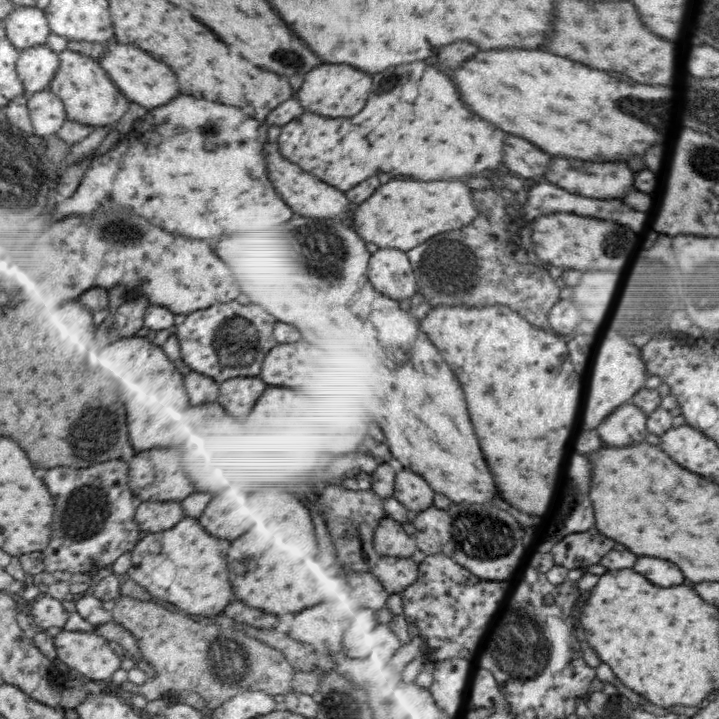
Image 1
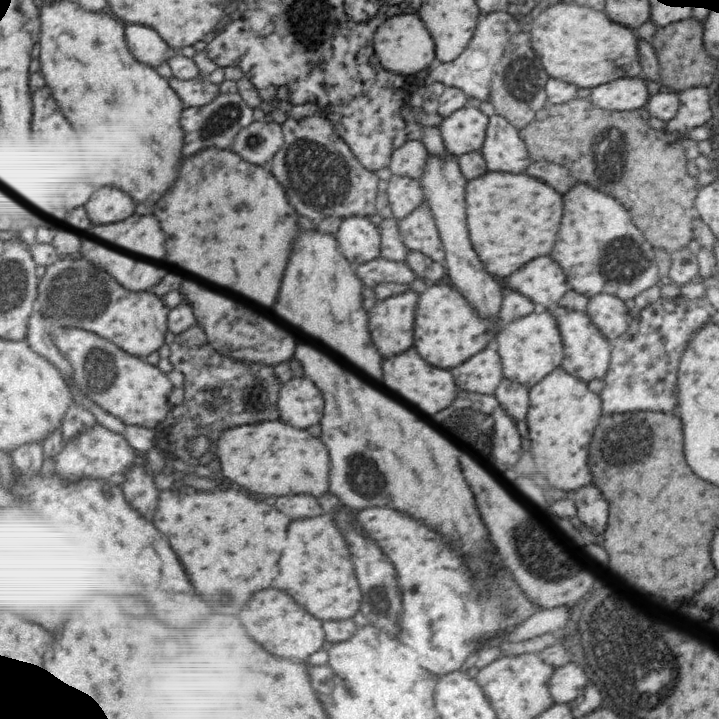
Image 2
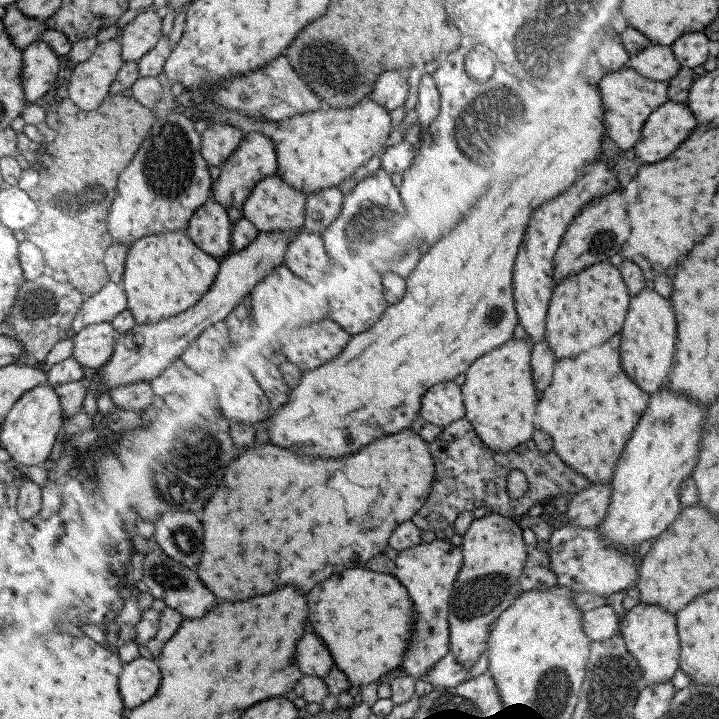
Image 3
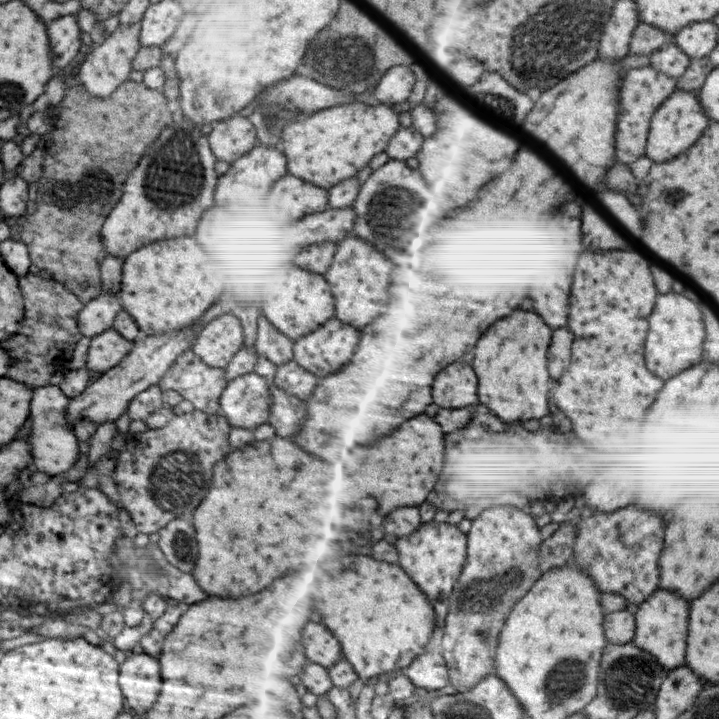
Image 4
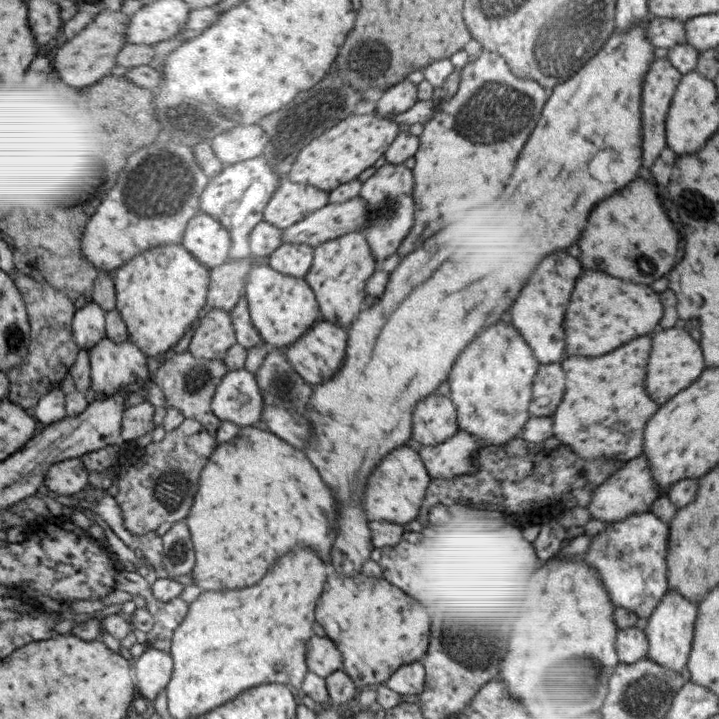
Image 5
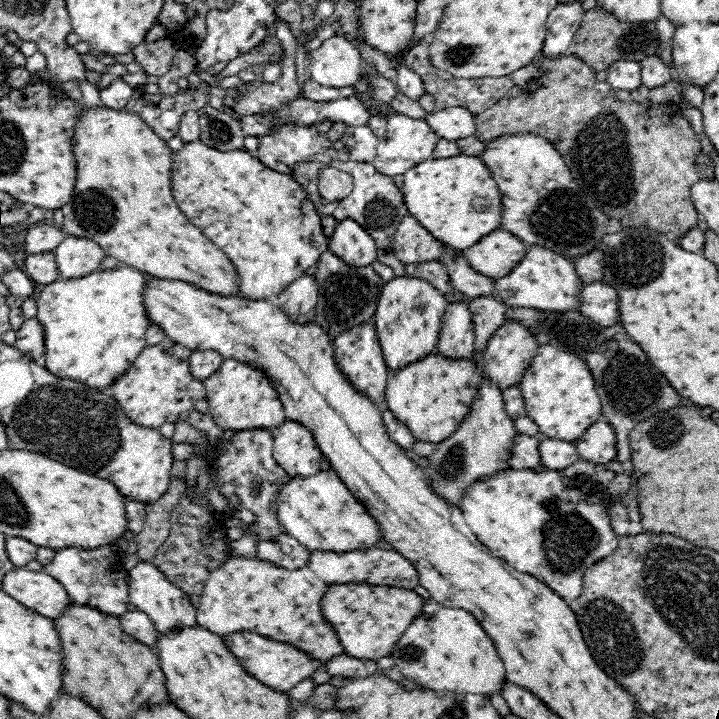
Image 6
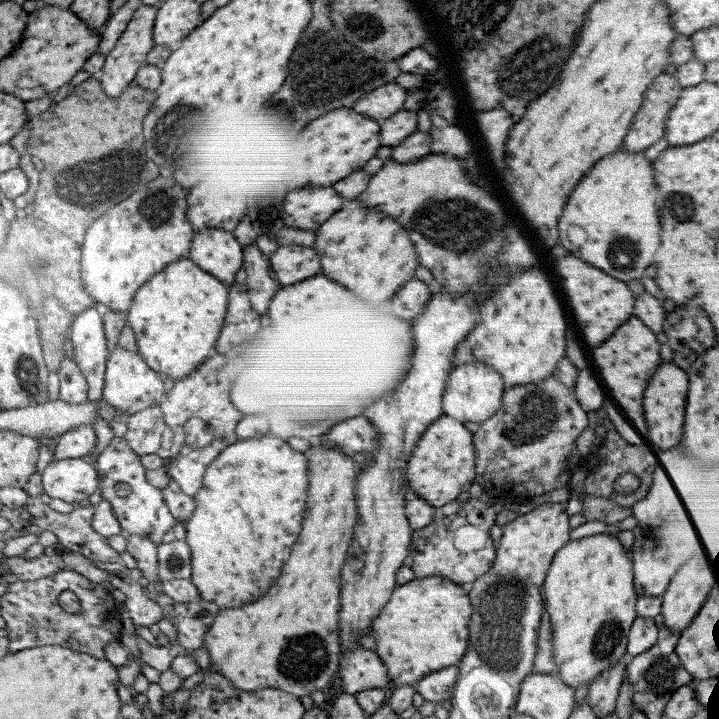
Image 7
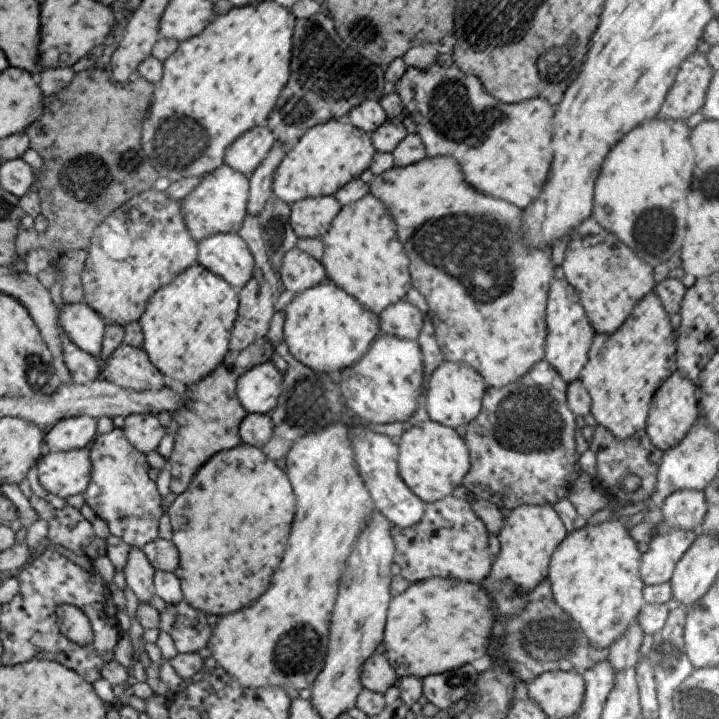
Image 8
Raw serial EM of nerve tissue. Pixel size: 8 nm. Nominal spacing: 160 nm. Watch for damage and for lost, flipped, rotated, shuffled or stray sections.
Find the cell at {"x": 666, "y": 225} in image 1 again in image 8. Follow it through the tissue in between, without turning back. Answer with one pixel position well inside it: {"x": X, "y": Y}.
{"x": 595, "y": 577}

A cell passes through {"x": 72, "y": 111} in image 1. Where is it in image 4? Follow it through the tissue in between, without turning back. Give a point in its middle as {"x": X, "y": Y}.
{"x": 642, "y": 91}

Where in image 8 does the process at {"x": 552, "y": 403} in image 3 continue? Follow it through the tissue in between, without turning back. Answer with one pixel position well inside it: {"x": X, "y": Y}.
{"x": 622, "y": 370}

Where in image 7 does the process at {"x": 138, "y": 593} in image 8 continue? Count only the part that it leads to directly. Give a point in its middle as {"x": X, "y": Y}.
{"x": 144, "y": 553}

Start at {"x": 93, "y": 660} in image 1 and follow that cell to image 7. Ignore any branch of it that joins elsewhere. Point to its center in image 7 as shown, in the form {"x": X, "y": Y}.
{"x": 121, "y": 64}

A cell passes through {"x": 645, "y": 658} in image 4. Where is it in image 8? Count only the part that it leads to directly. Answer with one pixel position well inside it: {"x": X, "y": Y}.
{"x": 667, "y": 655}

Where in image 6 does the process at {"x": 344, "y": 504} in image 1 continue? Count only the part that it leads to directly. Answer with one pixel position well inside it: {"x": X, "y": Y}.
{"x": 412, "y": 243}

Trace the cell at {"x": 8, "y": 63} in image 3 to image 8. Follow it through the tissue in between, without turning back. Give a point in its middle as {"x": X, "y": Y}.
{"x": 72, "y": 24}

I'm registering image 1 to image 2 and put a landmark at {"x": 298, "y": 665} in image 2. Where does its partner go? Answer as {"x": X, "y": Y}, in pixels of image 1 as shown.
{"x": 314, "y": 56}

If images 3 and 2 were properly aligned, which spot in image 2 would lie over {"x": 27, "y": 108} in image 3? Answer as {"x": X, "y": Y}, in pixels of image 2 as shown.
{"x": 718, "y": 147}

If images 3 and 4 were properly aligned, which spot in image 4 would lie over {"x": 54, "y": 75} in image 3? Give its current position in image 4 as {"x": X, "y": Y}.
{"x": 66, "y": 60}

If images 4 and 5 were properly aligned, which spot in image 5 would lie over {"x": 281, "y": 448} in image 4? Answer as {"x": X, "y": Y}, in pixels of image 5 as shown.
{"x": 267, "y": 442}

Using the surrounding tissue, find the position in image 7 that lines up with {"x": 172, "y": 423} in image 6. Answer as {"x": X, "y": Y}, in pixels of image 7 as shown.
{"x": 477, "y": 527}

